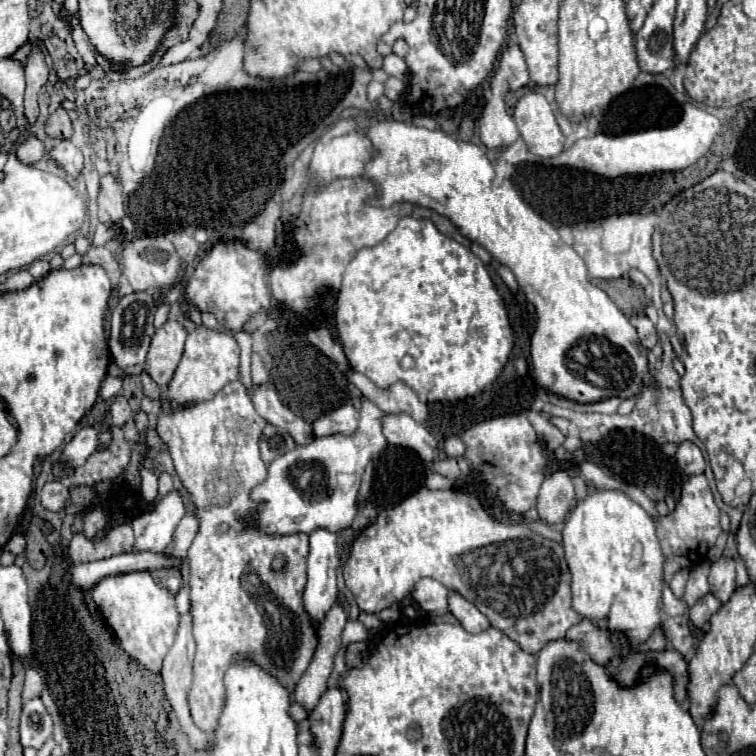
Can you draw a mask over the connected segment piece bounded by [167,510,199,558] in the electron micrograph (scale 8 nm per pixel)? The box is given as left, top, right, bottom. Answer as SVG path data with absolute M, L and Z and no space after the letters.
M193 510L179 522L175 536L173 536L173 548L169 548L167 554L177 556L177 558L185 558L197 532L199 532L199 518L197 518L197 512Z

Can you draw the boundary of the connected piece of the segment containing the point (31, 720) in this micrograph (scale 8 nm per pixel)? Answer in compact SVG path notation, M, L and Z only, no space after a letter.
M39 698L25 702L21 714L21 744L23 748L39 750L53 734L53 720Z

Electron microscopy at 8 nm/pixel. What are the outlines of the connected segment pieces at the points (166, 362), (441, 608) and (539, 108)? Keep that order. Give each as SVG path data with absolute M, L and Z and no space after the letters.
M167 320L161 328L157 328L151 340L145 370L161 388L165 388L171 382L181 362L185 338L187 338L187 328L177 320Z
M421 578L415 584L411 594L425 612L429 612L429 614L447 612L447 588L441 582L437 582L433 578Z
M529 92L521 96L513 118L529 152L541 158L553 158L563 152L563 132L559 130L553 108L543 94Z

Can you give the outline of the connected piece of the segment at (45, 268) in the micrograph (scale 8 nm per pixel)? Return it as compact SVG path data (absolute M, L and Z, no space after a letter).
M36 260L29 266L28 271L35 279L40 279L50 271L50 264L45 260Z

